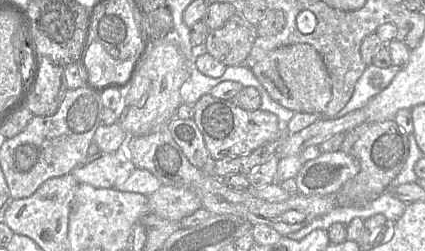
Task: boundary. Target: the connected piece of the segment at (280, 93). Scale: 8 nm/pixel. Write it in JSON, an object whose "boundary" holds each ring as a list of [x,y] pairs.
{"boundary":[[[296,43],[277,48],[252,70],[273,100],[295,113],[323,115],[332,99],[332,80],[322,56],[312,45]]]}

